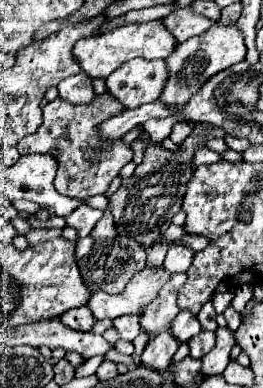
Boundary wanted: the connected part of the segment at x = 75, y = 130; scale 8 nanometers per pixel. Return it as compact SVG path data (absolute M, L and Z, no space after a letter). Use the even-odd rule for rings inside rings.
M108 92L98 96L94 104L84 104L84 106L74 106L62 98L56 98L54 102L48 102L44 106L42 128L38 128L36 134L24 136L16 144L16 148L20 154L52 152L58 158L58 174L56 174L54 186L60 194L70 198L80 198L80 200L96 194L106 194L112 178L116 178L120 168L132 160L132 150L128 144L122 144L120 140L99 141L96 128L100 120L106 120L106 116L116 116L122 110L124 106ZM62 136L70 136L70 140L62 140ZM56 144L58 144L58 150L56 150Z

